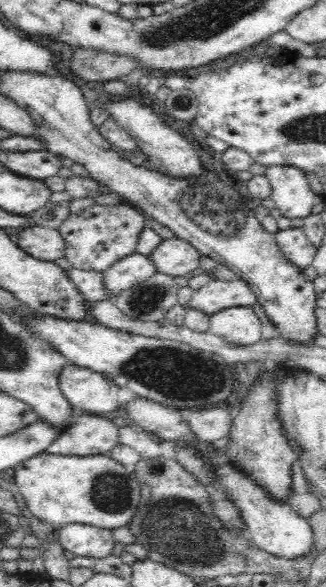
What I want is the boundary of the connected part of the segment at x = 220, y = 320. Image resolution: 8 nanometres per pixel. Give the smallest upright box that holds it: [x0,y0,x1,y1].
[208,306,261,346]

